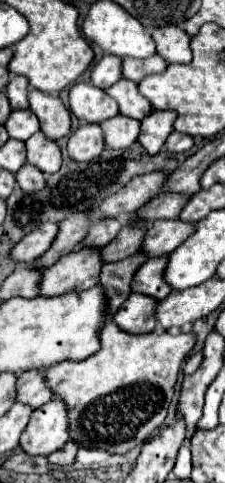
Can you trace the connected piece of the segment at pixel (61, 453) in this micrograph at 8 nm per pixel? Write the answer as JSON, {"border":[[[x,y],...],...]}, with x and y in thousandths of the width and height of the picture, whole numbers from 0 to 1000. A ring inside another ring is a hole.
{"border":[[[302,911],[267,932],[231,936],[231,940],[213,944],[213,952],[222,952],[222,957],[240,957],[240,961],[267,961],[267,965],[302,965],[302,961],[320,961],[320,957],[329,957],[338,936],[347,936],[338,915]]]}

